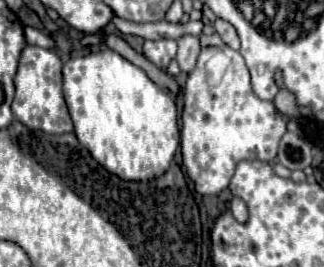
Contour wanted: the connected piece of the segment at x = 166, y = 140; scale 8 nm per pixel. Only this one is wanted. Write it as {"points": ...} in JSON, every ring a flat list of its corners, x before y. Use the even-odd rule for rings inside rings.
{"points":[[100,50,64,64,64,96,78,142,122,180,150,180,168,170,180,144,176,102,148,74,114,50]]}

